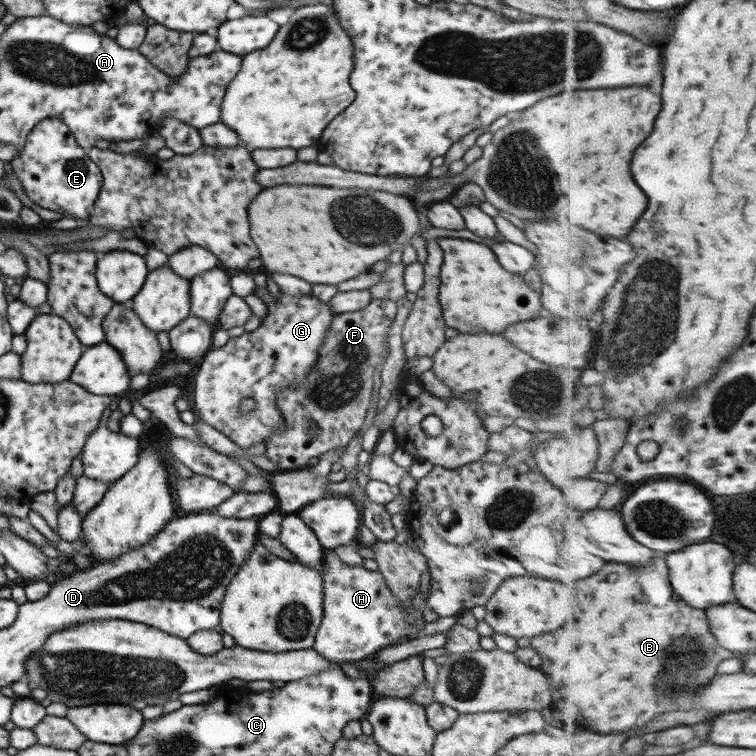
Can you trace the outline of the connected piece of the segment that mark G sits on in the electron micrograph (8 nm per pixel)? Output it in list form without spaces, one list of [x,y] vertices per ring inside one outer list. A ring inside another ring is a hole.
[[[254,289],[254,294],[266,306],[266,314],[260,318],[257,328],[251,332],[229,337],[226,343],[218,348],[209,349],[203,356],[195,376],[193,376],[193,406],[199,420],[221,432],[240,449],[249,449],[255,444],[265,444],[271,435],[277,435],[283,429],[281,413],[277,410],[276,394],[286,386],[298,386],[309,374],[310,366],[318,361],[318,350],[324,342],[326,330],[334,317],[329,303],[319,301],[313,296],[281,296],[274,299],[267,290]],[[243,399],[253,399],[251,413],[241,413],[239,404]]]

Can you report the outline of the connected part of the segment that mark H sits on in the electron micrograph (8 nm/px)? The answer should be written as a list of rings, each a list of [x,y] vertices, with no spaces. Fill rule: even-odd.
[[[327,549],[322,558],[322,617],[317,627],[312,649],[327,660],[344,663],[369,658],[381,648],[404,641],[441,634],[456,624],[455,617],[437,617],[433,622],[423,622],[414,631],[408,612],[386,587],[381,573],[365,569],[362,565],[344,565],[333,549]]]

